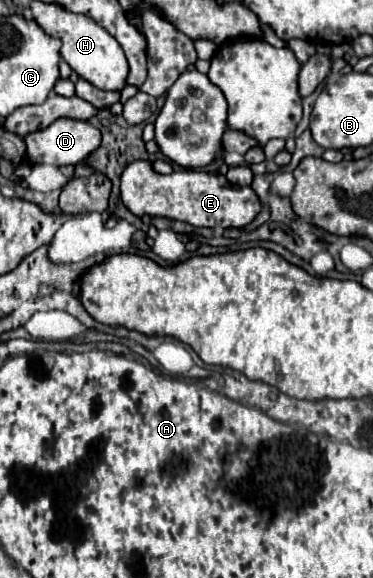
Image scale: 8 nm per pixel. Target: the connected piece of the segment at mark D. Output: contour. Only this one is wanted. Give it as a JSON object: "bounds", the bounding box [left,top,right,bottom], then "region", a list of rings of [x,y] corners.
{"bounds":[24,119,102,165],"region":[[[56,119],[50,127],[34,131],[24,137],[26,143],[26,163],[28,165],[40,165],[40,163],[52,163],[52,165],[78,165],[86,161],[102,143],[102,133],[90,125],[88,121],[76,121],[76,119]]]}

